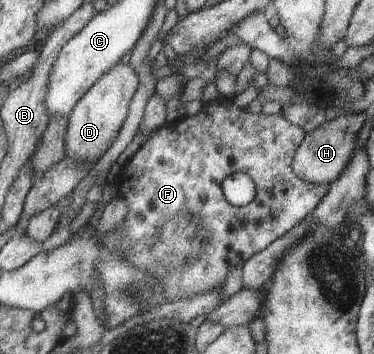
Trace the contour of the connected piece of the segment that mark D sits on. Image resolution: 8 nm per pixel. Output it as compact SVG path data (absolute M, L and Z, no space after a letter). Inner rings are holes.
M115 63L75 102L69 111L63 143L69 161L95 163L116 138L128 112L128 105L137 89L137 75L128 63Z

